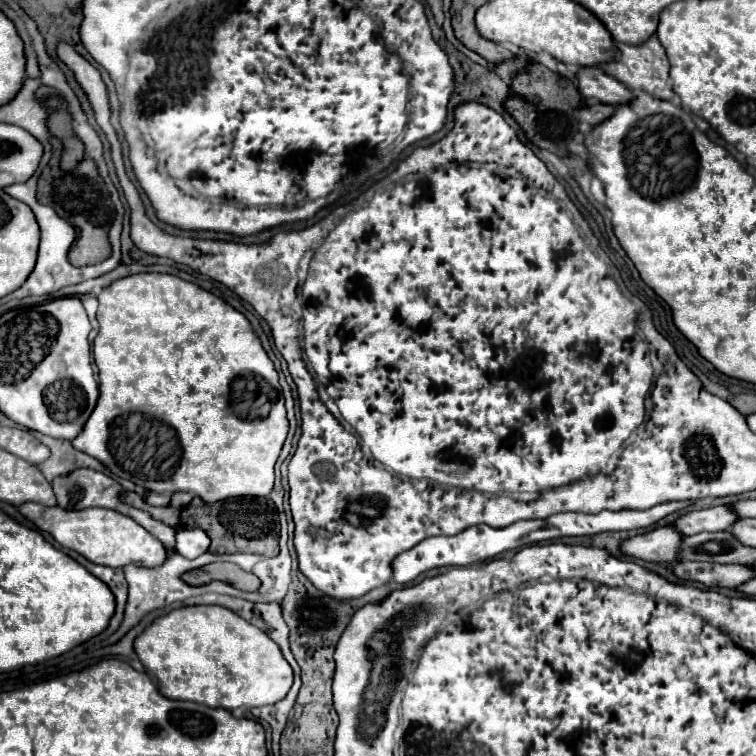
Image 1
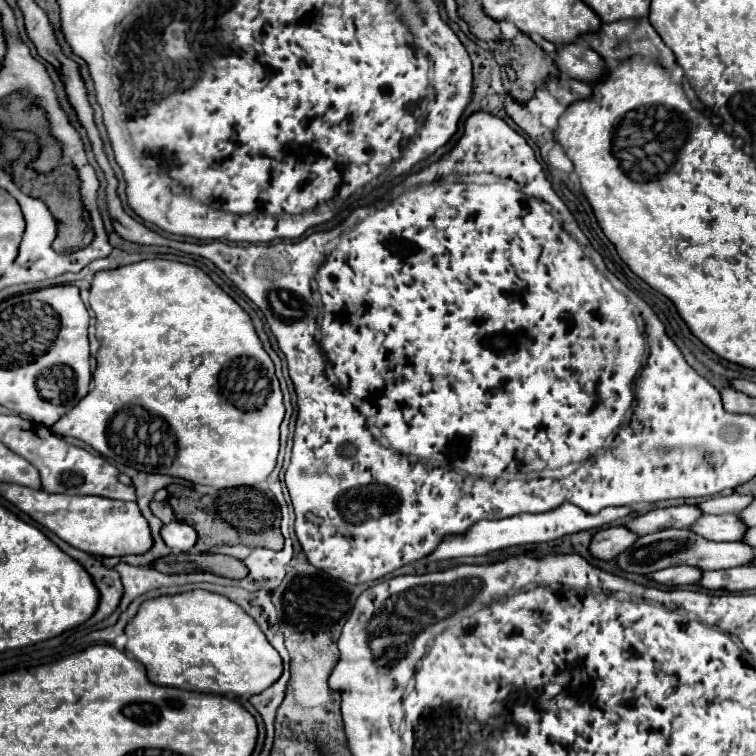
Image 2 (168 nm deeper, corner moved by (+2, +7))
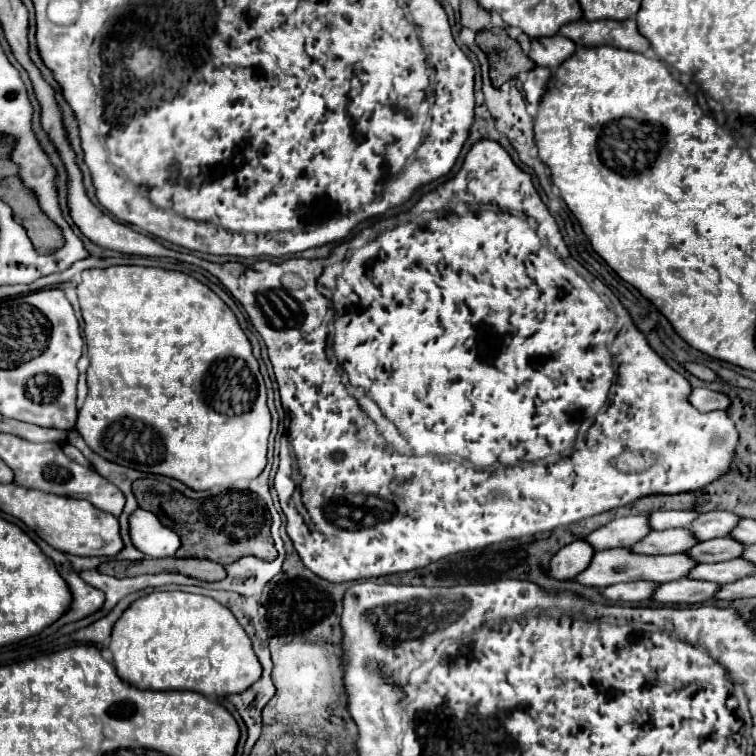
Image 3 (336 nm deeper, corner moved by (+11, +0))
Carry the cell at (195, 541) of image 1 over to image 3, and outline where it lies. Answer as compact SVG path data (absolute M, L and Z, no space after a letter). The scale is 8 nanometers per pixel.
M137 509L129 515L131 543L147 557L173 557L181 541L177 533L165 527L155 513Z

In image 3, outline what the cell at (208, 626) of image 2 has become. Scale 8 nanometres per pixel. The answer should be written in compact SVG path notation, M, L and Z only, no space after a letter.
M155 591L149 593L145 597L139 597L137 601L133 601L123 615L115 621L113 629L111 629L111 643L109 643L109 651L113 653L113 665L117 669L117 675L121 677L121 681L137 687L137 689L157 689L157 691L169 691L169 689L187 689L187 691L197 691L205 697L227 697L233 693L241 693L245 691L249 685L253 685L259 677L261 677L261 665L253 653L251 647L251 639L247 637L247 633L243 631L243 627L237 623L237 619L233 617L233 613L223 607L221 603L217 603L211 597L205 595L193 595L193 593L183 593L183 591Z

